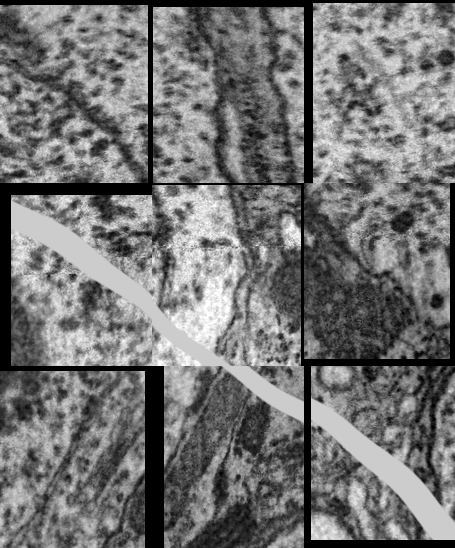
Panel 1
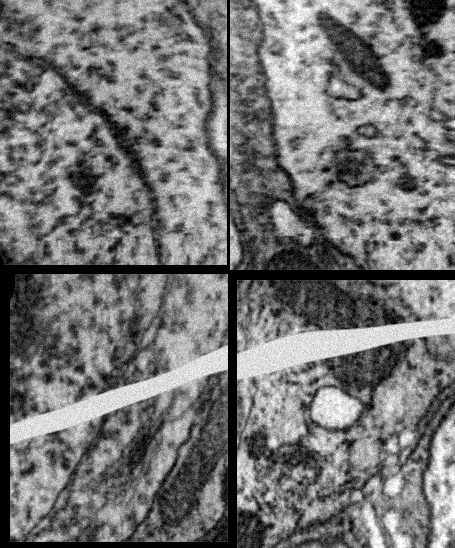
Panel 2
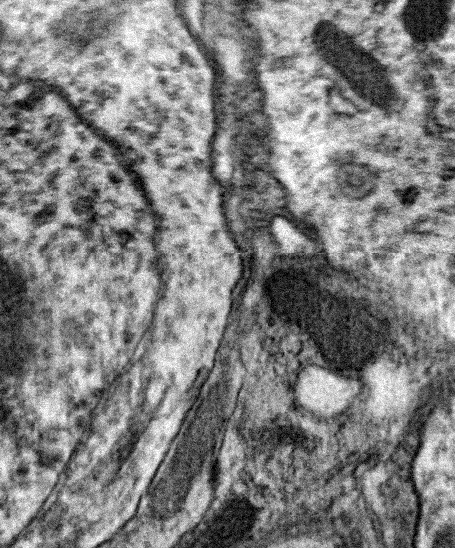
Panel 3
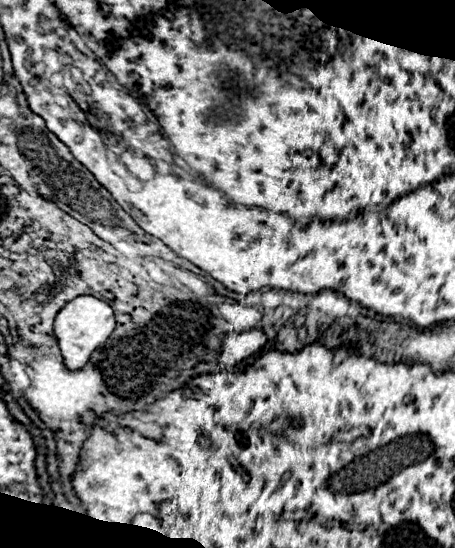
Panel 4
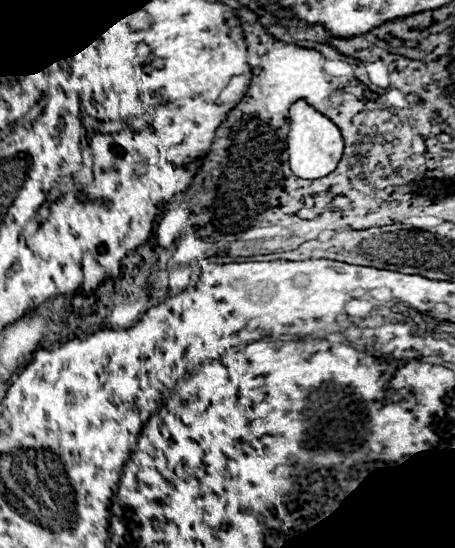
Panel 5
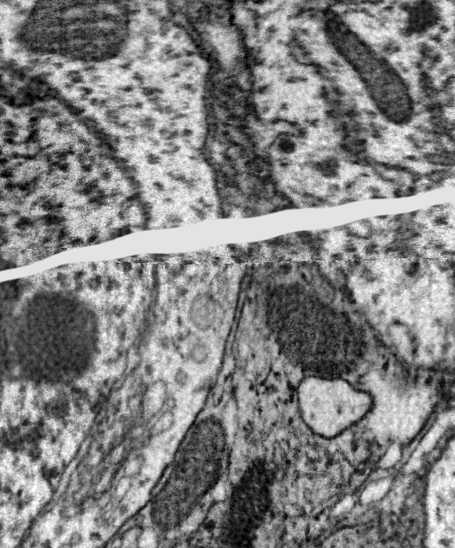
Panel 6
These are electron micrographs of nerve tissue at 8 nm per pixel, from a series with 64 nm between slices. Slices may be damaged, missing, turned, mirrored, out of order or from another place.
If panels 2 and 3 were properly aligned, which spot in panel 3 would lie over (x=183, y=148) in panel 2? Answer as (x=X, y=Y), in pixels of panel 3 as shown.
(x=187, y=170)

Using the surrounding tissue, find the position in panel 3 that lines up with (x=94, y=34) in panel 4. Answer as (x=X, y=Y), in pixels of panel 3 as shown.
(x=43, y=478)

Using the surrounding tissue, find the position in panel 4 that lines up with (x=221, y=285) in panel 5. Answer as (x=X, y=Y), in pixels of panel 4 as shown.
(x=240, y=269)

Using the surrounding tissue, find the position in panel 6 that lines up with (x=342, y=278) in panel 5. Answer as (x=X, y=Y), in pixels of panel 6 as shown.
(x=191, y=389)

